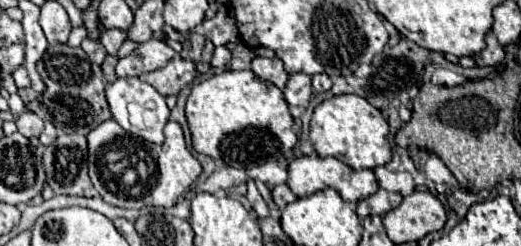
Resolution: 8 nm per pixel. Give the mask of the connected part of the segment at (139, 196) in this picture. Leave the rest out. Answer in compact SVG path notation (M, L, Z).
M114 120L102 122L88 134L88 170L100 196L108 204L122 208L170 208L202 174L200 162L186 148L184 132L178 122L166 124L166 142L162 146L124 132Z

